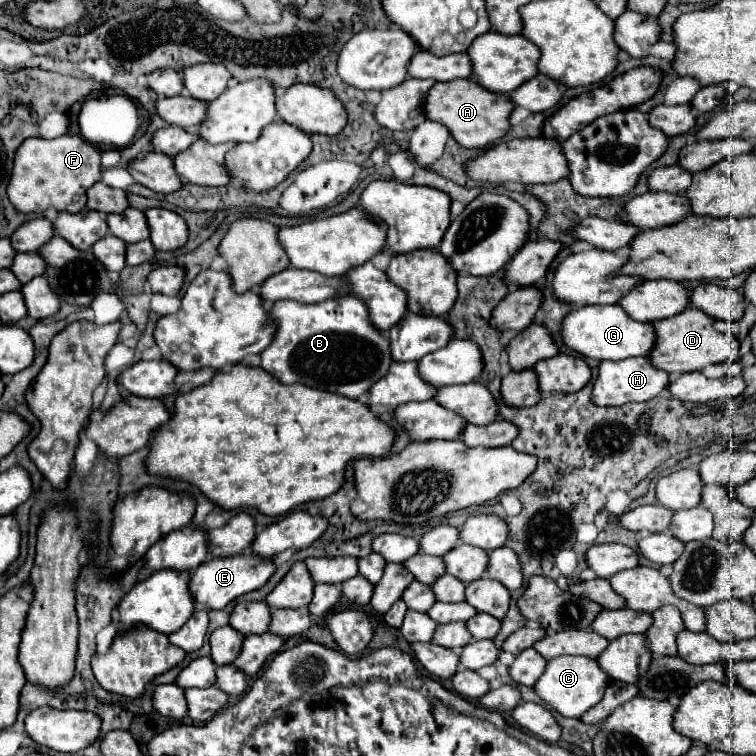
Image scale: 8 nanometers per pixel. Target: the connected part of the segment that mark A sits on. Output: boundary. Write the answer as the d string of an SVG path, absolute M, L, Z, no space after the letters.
M456 79L456 81L436 83L430 89L426 97L426 105L424 105L426 117L446 125L452 137L462 147L468 147L468 149L484 149L488 145L498 143L510 129L512 109L514 109L514 103L510 101L510 97L486 91L474 79Z

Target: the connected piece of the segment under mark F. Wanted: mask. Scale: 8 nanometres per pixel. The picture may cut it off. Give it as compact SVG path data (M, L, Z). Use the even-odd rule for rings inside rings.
M62 135L56 139L30 137L26 139L14 159L8 197L18 211L44 213L46 209L76 213L86 207L86 191L102 179L100 149L78 135Z

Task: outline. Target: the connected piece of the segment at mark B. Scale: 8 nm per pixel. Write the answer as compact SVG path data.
M352 295L314 305L276 301L272 319L278 331L270 347L262 351L260 367L284 383L302 383L350 399L362 399L372 383L380 381L392 365L388 337L372 325L366 303Z

